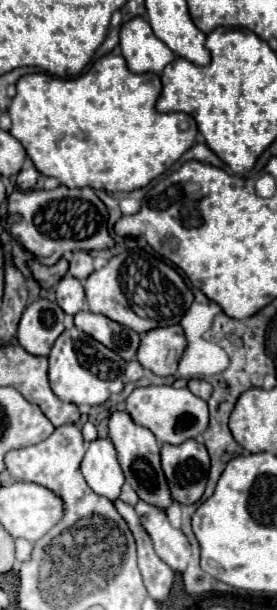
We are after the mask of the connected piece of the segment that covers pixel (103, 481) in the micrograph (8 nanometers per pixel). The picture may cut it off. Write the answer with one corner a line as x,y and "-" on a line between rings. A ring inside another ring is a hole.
109,438
93,440
87,446
87,452
81,462
81,472
89,488
109,500
115,500
125,482
123,472
117,462
115,446

